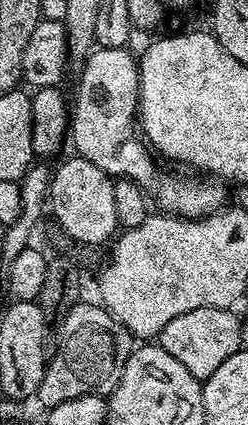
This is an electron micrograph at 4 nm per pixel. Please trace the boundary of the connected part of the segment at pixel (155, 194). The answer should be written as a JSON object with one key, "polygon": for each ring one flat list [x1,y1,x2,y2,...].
{"polygon":[[95,48,92,50,92,54,86,58,83,63,82,68,79,70,80,73,80,98,77,101,74,101,74,104,70,109,70,145,73,145,75,152,79,154,81,157,85,157,90,163,94,163,94,167,98,167,104,173,107,173,109,177,113,179,124,178,126,180,130,180,135,184,140,185,140,187,144,190,145,194,154,202,157,201,160,204,159,208,163,210,163,212,169,215,175,215,177,217,208,217,211,213,216,213,218,210,225,208,226,201,224,201,224,189,225,186,223,184,217,183,211,176,208,175,192,175,196,177,187,177,187,172,184,171,176,171,180,173,171,173,168,169,159,169,156,166,157,158,154,156,153,150,149,148,146,144,139,128,138,128,138,110,140,108,140,67,137,61,137,58,134,56,131,57,128,54,129,50,127,48,123,49,102,49]]}

